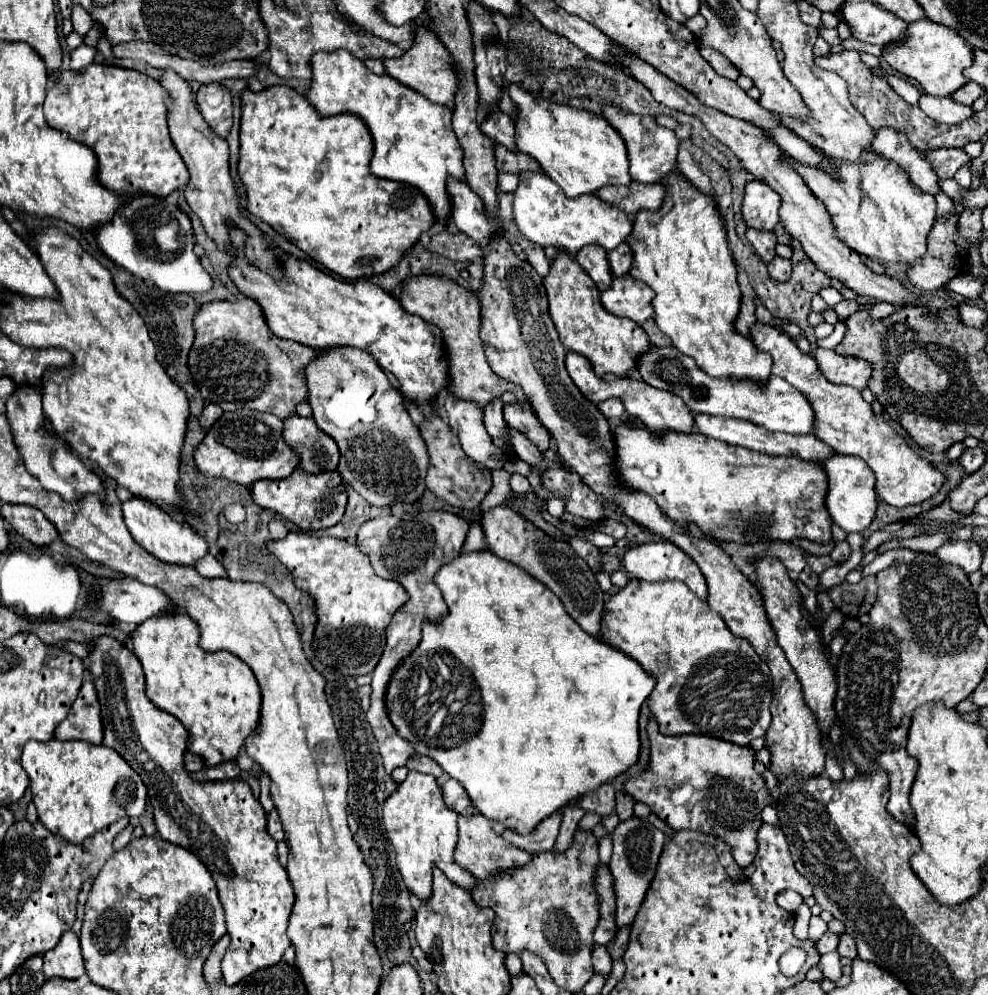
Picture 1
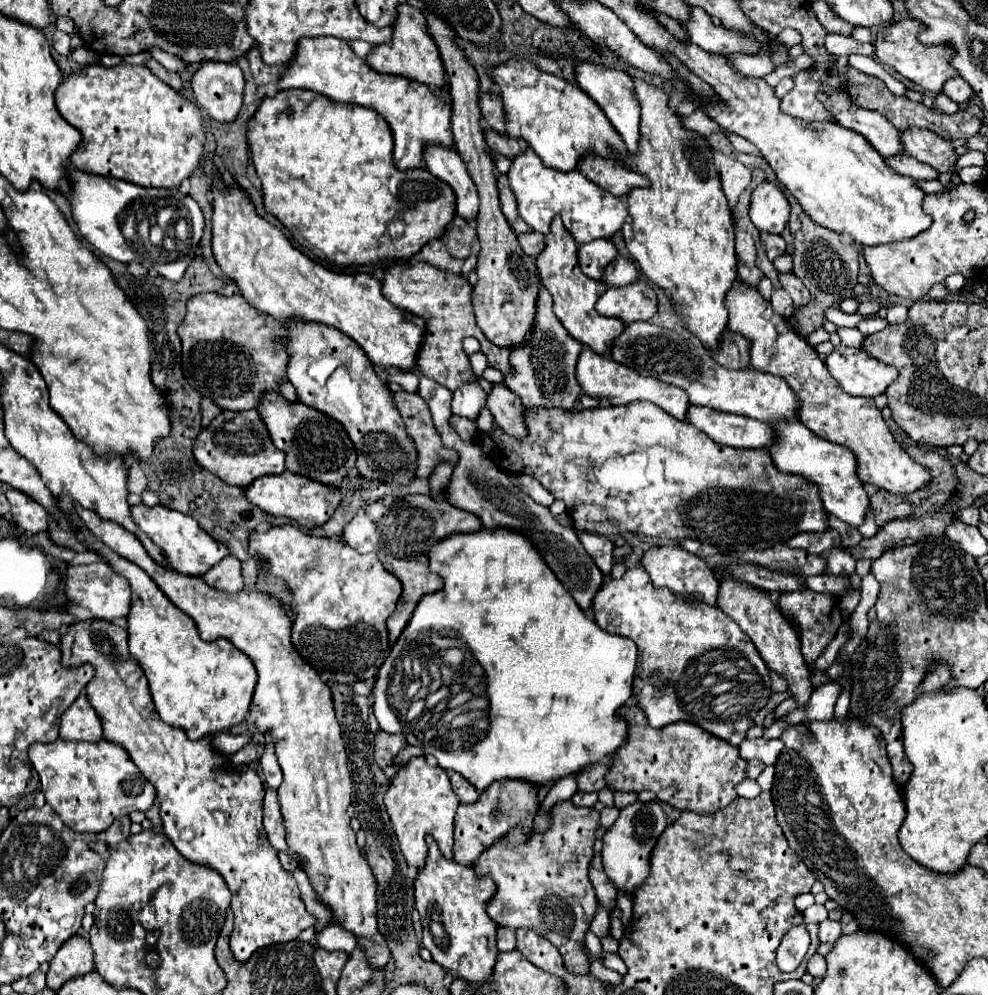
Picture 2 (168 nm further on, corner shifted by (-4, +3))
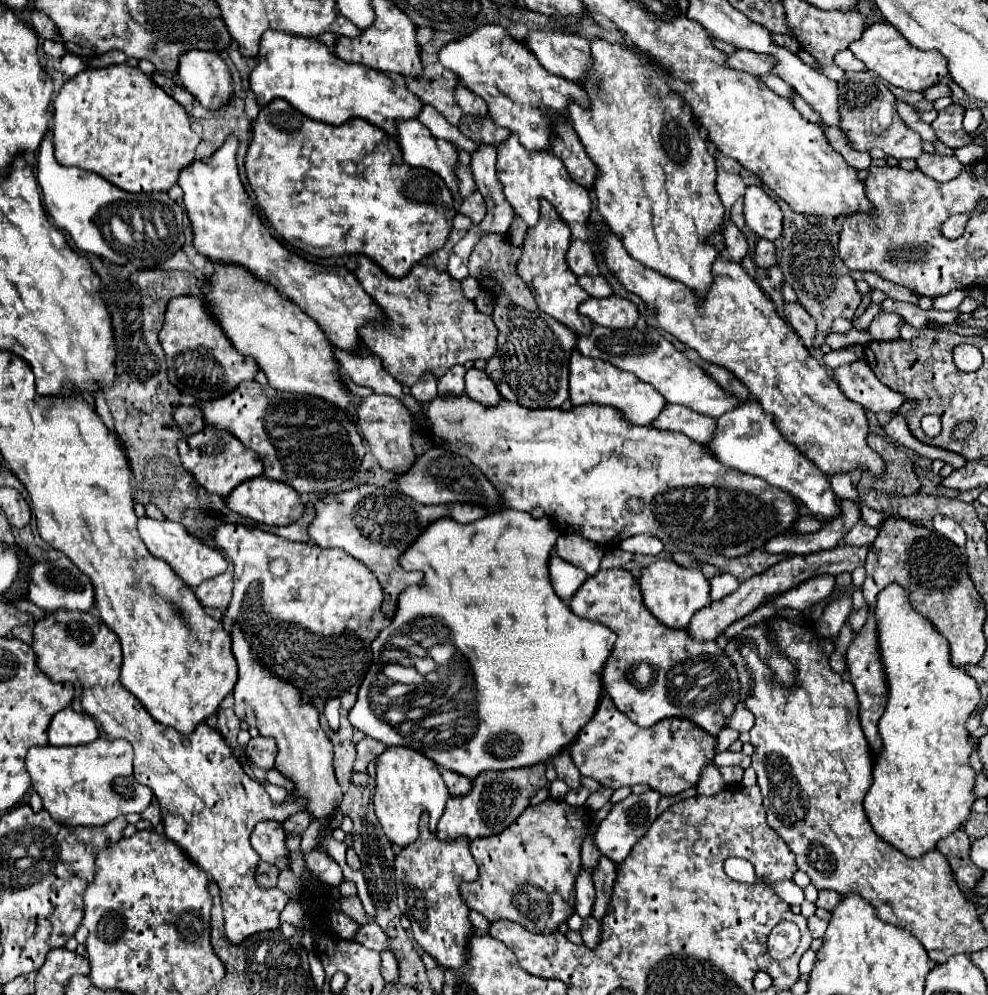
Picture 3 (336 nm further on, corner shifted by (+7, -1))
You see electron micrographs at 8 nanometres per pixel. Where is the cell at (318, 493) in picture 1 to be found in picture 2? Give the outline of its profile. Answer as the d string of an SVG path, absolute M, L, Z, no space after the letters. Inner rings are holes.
M280 473L280 475L268 475L256 479L252 485L246 487L246 497L262 511L270 515L284 515L292 521L298 521L302 527L314 529L326 523L336 507L340 505L340 489L334 485L320 485L318 481L312 481L308 477L300 477L294 473Z

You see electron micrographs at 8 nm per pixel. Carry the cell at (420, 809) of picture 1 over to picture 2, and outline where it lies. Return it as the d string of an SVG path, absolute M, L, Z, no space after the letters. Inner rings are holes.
M412 757L404 769L396 773L390 783L390 789L384 795L384 805L390 815L394 833L398 837L400 851L408 865L418 871L424 869L424 861L428 855L426 835L432 835L444 857L452 861L452 845L454 845L454 817L460 805L458 797L452 791L450 779L444 769L438 765L430 765L424 757Z

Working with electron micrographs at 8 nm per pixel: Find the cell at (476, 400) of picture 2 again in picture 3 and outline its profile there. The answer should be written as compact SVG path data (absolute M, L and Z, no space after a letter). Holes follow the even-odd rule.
M455 365L449 369L449 373L445 373L443 377L439 377L439 393L447 395L447 393L455 393L461 395L465 389L465 367L463 365Z

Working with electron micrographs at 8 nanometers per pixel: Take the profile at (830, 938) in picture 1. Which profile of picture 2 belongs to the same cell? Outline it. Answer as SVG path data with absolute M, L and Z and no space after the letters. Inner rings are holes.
M826 919L826 921L820 923L818 937L820 937L822 943L830 943L830 945L834 945L834 943L840 939L840 935L842 935L842 931L840 931L840 923L838 923L838 921L830 921L830 919Z

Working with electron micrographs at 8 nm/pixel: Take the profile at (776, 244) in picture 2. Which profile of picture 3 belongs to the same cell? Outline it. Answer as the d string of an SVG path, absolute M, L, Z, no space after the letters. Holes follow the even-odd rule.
M761 239L755 247L755 265L763 267L763 269L771 269L775 263L777 263L775 245L767 239Z

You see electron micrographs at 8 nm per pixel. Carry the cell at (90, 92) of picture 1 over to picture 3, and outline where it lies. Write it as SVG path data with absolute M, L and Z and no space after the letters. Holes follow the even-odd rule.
M127 63L103 69L85 69L69 79L53 101L53 135L55 157L61 165L93 171L129 193L169 191L177 183L179 171L195 159L195 149L201 141L191 129L187 111L169 97L151 79L151 75Z

